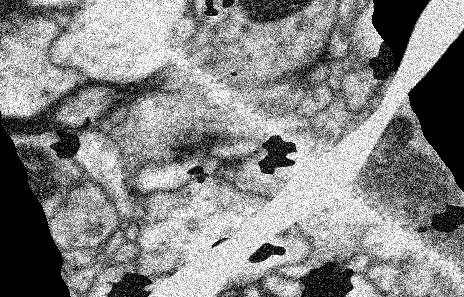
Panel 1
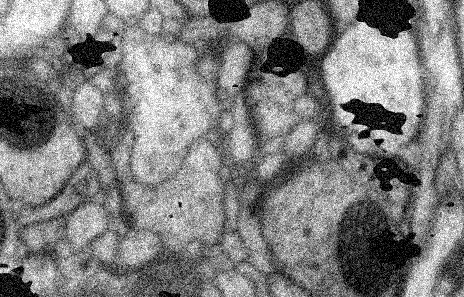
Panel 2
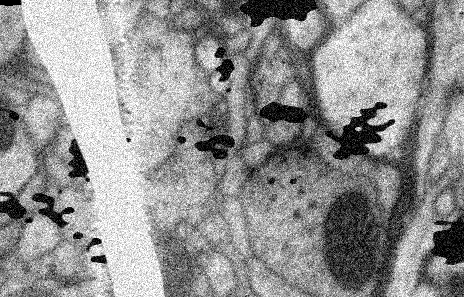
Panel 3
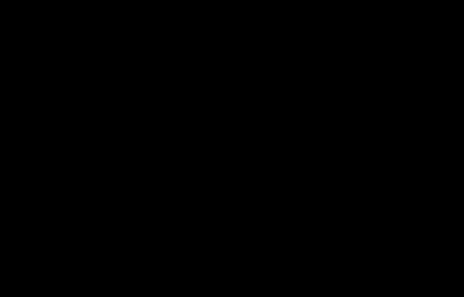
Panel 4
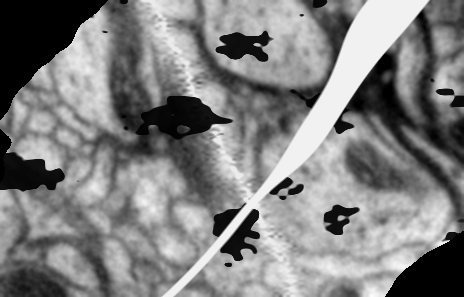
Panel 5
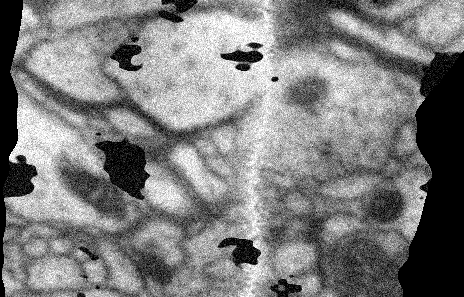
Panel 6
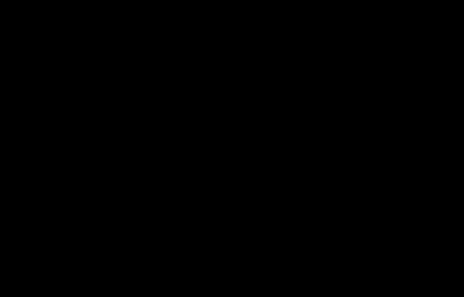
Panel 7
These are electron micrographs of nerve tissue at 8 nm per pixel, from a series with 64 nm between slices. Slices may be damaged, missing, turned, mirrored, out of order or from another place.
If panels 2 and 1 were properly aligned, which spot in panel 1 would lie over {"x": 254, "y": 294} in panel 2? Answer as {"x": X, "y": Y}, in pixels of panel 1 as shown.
{"x": 352, "y": 79}

